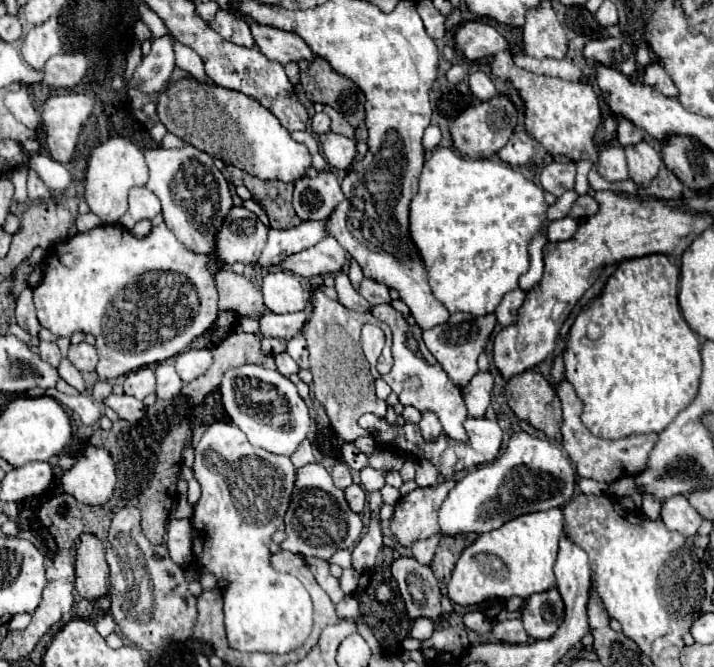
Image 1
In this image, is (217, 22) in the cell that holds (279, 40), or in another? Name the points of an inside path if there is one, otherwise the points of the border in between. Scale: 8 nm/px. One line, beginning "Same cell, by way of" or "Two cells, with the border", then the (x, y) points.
Two cells, with the border (250, 21), (249, 24), (252, 35), (254, 36), (255, 46)

